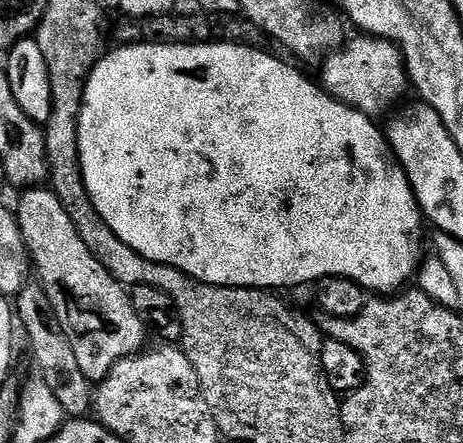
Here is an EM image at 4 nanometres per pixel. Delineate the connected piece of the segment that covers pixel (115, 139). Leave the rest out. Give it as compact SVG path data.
M141 42L142 44L130 44L127 48L118 48L107 51L106 55L99 60L98 65L90 72L90 76L86 79L86 92L82 96L82 113L78 119L78 145L80 146L80 158L82 159L83 169L88 170L88 187L90 189L90 197L96 206L96 210L100 214L100 218L104 218L104 222L108 222L108 226L116 234L116 238L120 238L120 242L124 242L128 246L132 246L132 250L136 250L136 254L140 254L144 258L148 258L157 264L167 264L176 270L180 270L184 274L188 274L192 278L196 278L205 284L215 284L216 286L224 286L225 288L265 288L267 290L282 290L278 288L294 288L297 284L309 285L325 276L347 276L350 280L355 280L357 284L365 288L370 294L394 294L399 290L405 289L406 284L415 279L418 265L424 259L424 251L422 252L422 224L424 225L424 217L422 209L418 206L418 199L414 197L412 186L408 182L406 172L400 166L400 162L394 157L394 151L391 150L390 144L386 141L386 133L381 127L378 128L371 117L365 116L360 110L349 108L344 102L340 102L336 97L331 96L321 83L309 80L301 67L295 66L293 63L285 64L282 60L277 60L274 56L269 56L263 49L258 46L248 44L240 44L237 42L195 42L192 44L152 44L149 42Z

